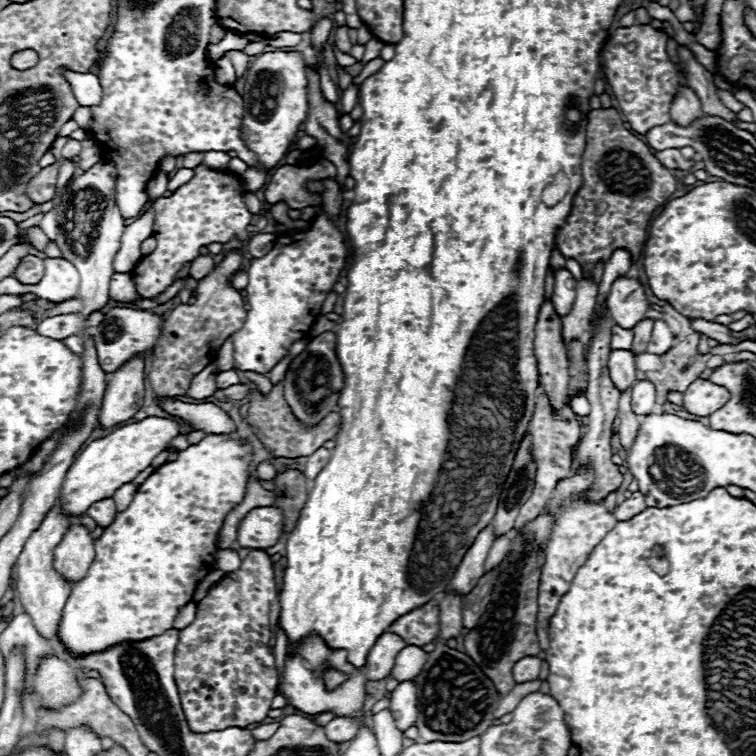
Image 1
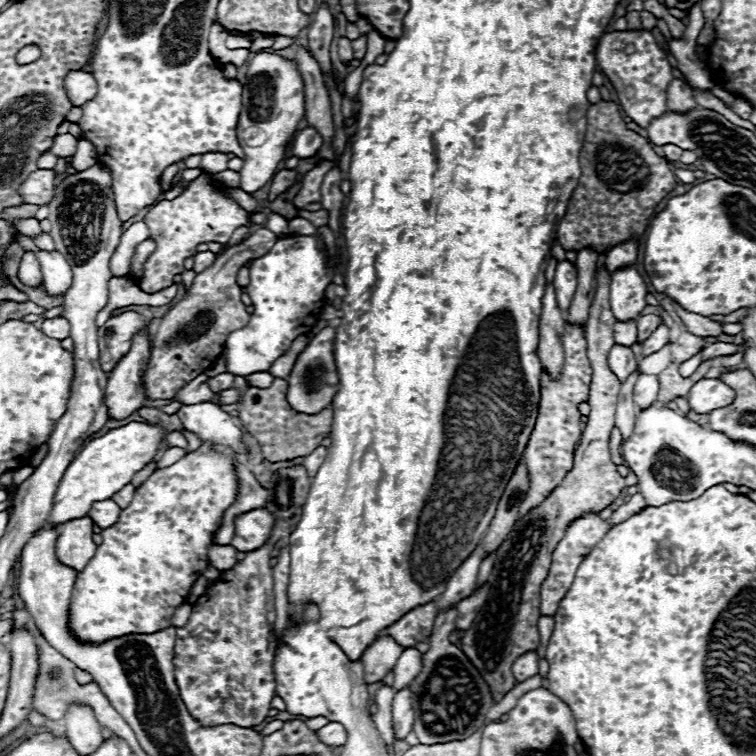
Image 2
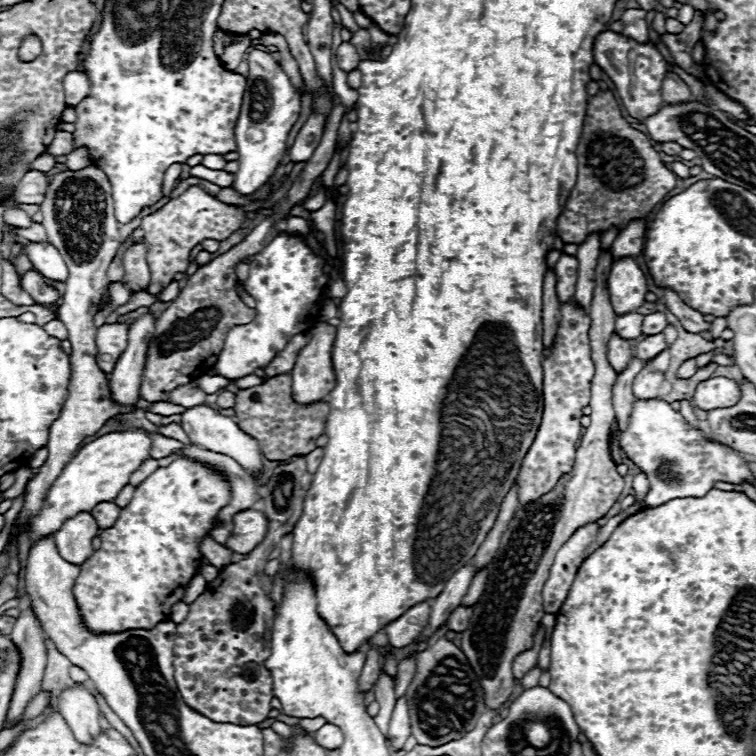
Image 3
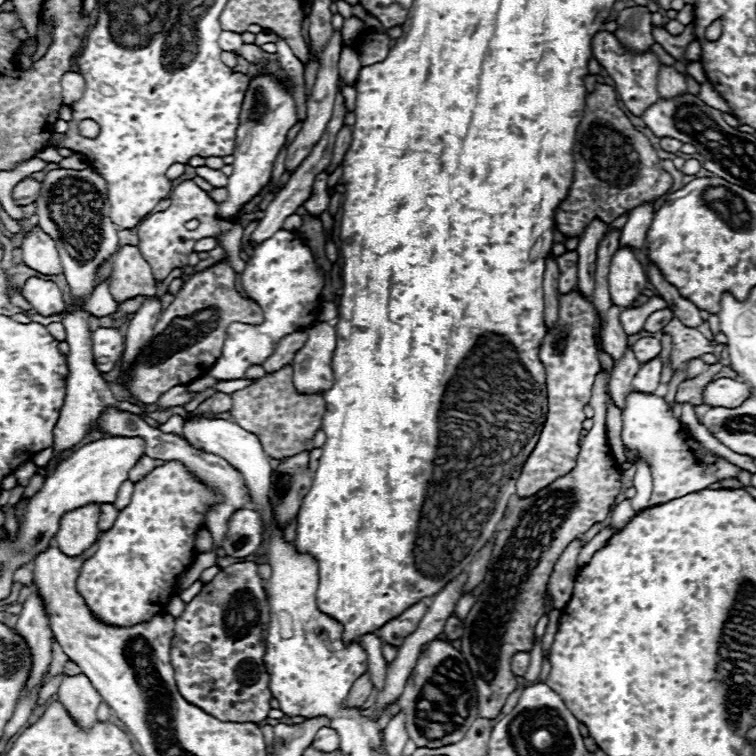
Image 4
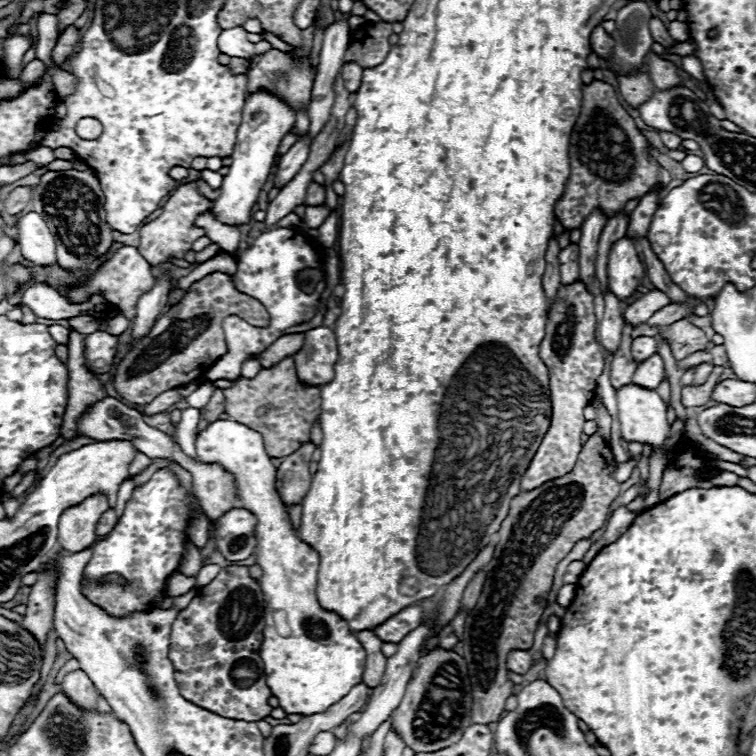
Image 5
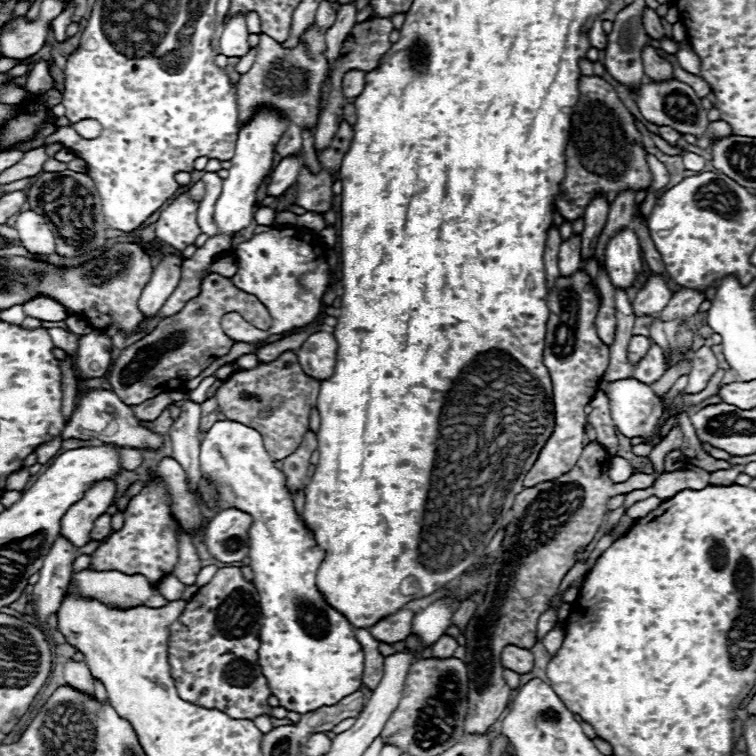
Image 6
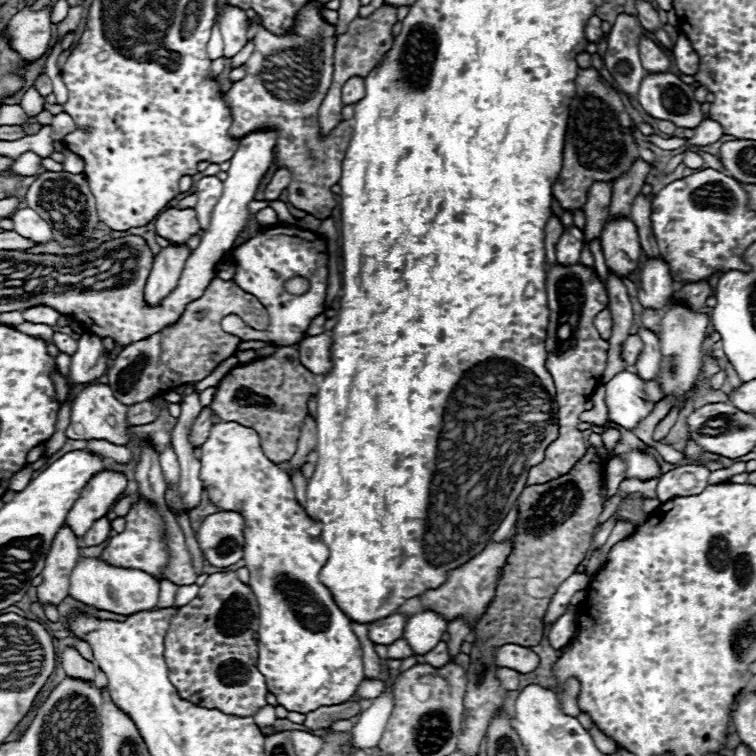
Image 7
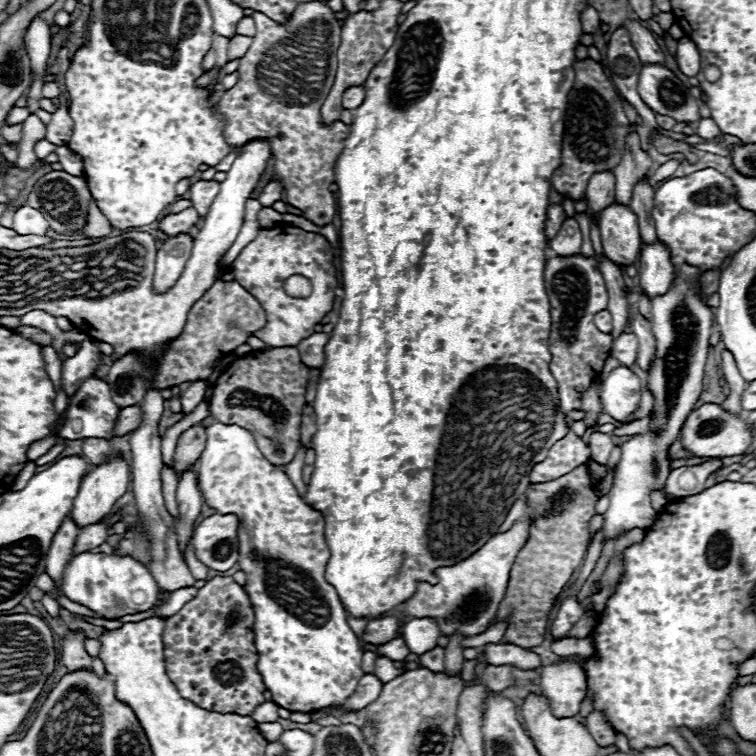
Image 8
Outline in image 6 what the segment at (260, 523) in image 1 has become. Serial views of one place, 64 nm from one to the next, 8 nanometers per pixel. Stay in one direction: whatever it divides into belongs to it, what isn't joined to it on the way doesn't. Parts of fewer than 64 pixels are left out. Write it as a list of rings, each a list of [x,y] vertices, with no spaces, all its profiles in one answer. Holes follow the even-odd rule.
[[[236,508],[216,512],[204,526],[202,538],[210,556],[218,562],[232,564],[248,556],[248,528],[252,518]]]

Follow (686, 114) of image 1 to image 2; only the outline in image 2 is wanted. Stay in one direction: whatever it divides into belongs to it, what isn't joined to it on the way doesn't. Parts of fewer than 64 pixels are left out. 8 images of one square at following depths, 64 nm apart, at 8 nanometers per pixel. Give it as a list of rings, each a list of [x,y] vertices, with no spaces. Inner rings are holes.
[[[678,78],[670,82],[666,90],[666,102],[668,102],[668,110],[674,110],[674,112],[688,112],[698,106],[692,98],[692,88]]]

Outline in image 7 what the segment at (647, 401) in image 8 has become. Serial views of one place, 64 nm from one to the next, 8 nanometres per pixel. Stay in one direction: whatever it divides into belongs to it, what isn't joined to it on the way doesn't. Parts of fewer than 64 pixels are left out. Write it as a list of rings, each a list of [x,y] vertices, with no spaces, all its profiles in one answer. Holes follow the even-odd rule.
[[[651,380],[646,383],[647,399],[651,402],[659,402],[663,396],[663,390],[660,383],[656,380]]]

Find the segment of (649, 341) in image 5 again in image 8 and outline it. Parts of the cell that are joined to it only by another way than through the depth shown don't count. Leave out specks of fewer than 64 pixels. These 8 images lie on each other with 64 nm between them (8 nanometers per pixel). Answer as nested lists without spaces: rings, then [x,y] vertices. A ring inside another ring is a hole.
[[[622,332],[614,342],[612,342],[612,348],[610,348],[610,356],[620,360],[622,366],[632,366],[636,362],[636,354],[638,354],[638,340],[634,334],[628,334],[628,332]]]

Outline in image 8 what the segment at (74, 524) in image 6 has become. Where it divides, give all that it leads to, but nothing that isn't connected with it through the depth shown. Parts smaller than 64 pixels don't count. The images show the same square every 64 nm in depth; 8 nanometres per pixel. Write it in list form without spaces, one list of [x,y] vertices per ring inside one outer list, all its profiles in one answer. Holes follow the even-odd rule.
[[[120,450],[114,452],[114,458],[108,458],[104,464],[98,464],[92,470],[88,470],[84,480],[80,482],[80,492],[76,494],[76,500],[74,500],[74,506],[72,506],[72,512],[70,512],[70,516],[74,518],[78,528],[96,524],[106,514],[110,514],[114,504],[116,504],[116,500],[126,492],[128,482],[130,482],[130,466],[126,464],[126,460],[124,460]]]

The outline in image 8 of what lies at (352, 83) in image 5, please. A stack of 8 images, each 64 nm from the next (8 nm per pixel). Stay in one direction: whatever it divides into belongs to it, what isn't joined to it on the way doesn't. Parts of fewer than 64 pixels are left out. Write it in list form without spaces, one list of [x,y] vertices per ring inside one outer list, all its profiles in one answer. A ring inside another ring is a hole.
[[[354,86],[354,88],[348,88],[348,90],[344,92],[344,96],[342,96],[342,106],[344,106],[346,110],[354,110],[354,108],[358,108],[358,106],[362,104],[362,100],[364,100],[364,88],[362,88],[362,86]]]

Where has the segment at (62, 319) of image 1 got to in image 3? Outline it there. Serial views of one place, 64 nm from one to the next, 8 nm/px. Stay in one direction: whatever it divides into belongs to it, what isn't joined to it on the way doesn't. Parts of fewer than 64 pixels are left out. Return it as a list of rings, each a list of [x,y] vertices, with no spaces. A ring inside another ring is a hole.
[[[52,320],[52,322],[48,322],[48,324],[44,324],[42,326],[50,336],[54,336],[54,338],[58,338],[58,340],[66,340],[68,338],[68,332],[66,332],[66,326],[60,322],[60,320]]]

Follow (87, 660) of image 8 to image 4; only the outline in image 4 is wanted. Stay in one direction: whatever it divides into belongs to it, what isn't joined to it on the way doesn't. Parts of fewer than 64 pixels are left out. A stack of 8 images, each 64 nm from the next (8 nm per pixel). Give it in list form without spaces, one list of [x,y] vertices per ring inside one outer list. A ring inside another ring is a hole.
[[[84,674],[66,676],[58,690],[58,698],[82,728],[90,728],[96,722],[96,708],[102,698]]]

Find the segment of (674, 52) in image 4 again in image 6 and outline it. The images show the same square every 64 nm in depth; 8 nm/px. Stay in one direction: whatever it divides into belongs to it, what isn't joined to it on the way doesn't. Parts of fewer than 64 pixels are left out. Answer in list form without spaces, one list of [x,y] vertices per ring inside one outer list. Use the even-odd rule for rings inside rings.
[[[644,8],[642,20],[644,20],[644,28],[646,28],[648,36],[652,36],[654,40],[660,40],[662,36],[666,36],[666,30],[664,30],[662,20],[660,20],[660,16],[656,14],[656,10],[652,10],[652,8]]]

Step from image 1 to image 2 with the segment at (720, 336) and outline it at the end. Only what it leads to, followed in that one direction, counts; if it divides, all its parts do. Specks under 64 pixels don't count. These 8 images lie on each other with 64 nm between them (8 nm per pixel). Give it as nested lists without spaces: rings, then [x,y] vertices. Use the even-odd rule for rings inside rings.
[[[672,300],[672,306],[676,310],[676,314],[680,316],[680,320],[684,322],[686,330],[696,334],[696,336],[720,336],[722,334],[722,326],[718,322],[712,322],[710,318],[706,316],[700,316],[700,314],[694,314],[694,312],[688,312],[684,310],[680,304],[676,304]]]

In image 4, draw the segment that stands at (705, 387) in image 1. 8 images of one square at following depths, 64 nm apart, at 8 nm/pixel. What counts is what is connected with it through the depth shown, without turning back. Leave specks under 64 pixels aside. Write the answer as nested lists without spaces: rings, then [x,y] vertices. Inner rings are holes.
[[[732,378],[712,380],[704,390],[704,404],[736,408],[752,394],[752,386]]]

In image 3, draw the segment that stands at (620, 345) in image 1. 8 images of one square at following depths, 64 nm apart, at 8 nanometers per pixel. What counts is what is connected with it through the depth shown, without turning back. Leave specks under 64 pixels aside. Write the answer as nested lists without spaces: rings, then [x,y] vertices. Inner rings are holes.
[[[630,312],[630,314],[618,316],[616,318],[618,336],[622,336],[626,340],[638,338],[642,334],[642,320],[644,320],[644,314],[638,314],[638,312]]]

